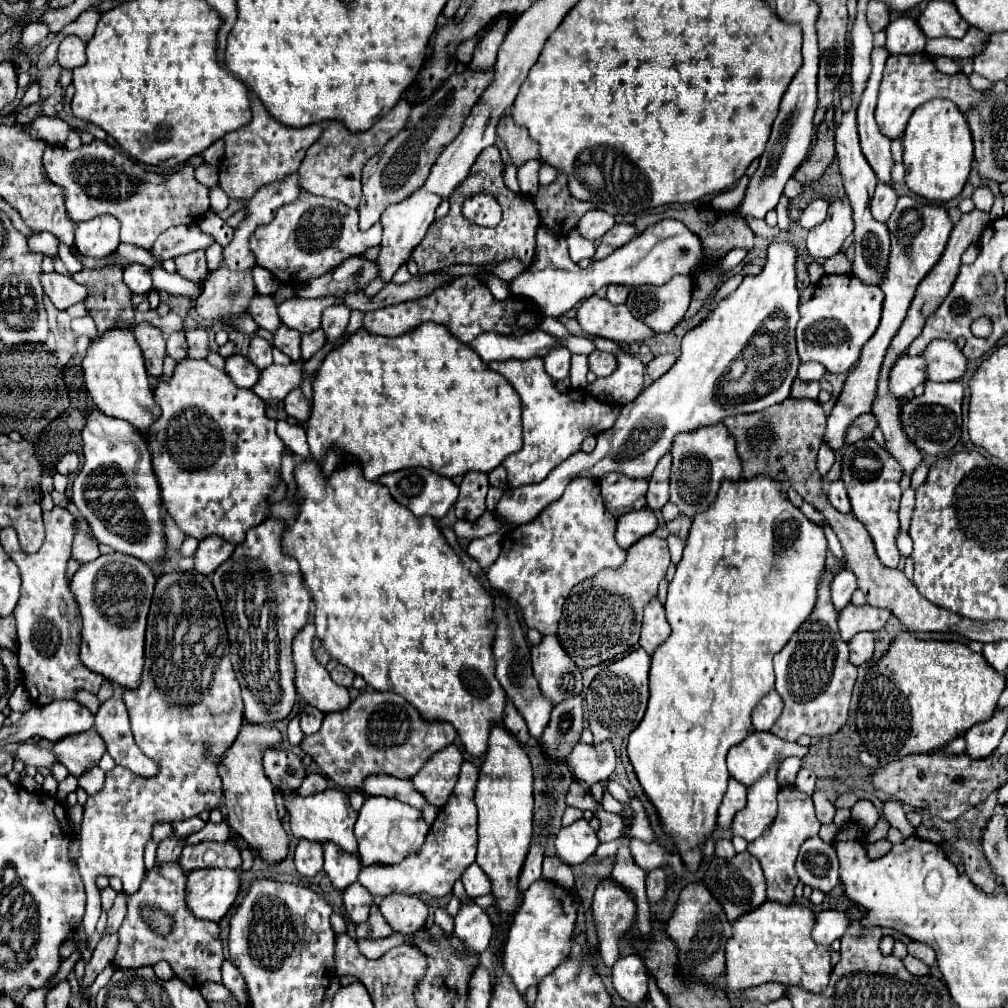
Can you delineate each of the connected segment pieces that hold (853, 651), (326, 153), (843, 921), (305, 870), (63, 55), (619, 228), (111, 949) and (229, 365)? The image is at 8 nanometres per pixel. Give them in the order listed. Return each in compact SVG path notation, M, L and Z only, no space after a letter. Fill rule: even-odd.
M859 633L849 641L849 661L853 665L865 663L873 655L873 633Z
M401 97L397 101L397 105L387 115L377 119L377 123L371 129L359 131L359 133L351 133L339 121L327 121L323 139L319 137L309 147L305 161L299 167L301 187L313 195L323 195L323 197L341 201L351 209L357 209L359 201L361 201L361 169L365 167L365 163L371 157L375 157L385 147L385 143L389 139L393 139L405 127L405 123L409 119L409 111L411 111L411 105L407 103L405 97Z
M819 911L815 913L815 923L813 923L813 939L823 945L823 947L829 947L831 949L831 943L835 939L841 939L843 933L845 933L845 927L847 927L849 919L845 913L839 913L839 911Z
M299 839L295 847L297 871L305 877L313 877L323 869L323 849L321 843L311 843L309 839Z
M67 35L59 45L57 61L61 67L67 67L67 69L85 65L85 43L77 35Z
M615 225L613 229L609 229L601 239L599 243L605 243L605 245L611 245L613 249L619 249L623 247L627 241L631 241L635 229L633 225Z
M107 935L103 937L95 951L93 951L93 957L91 957L91 963L85 967L85 977L83 977L83 985L81 985L81 991L85 991L93 981L95 977L107 967L113 963L113 957L115 957L115 947L119 947L119 935Z
M231 355L225 359L225 373L237 387L251 389L259 379L259 369L243 355Z

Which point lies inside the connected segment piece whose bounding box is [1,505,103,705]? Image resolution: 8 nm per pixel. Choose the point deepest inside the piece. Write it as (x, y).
(48, 626)

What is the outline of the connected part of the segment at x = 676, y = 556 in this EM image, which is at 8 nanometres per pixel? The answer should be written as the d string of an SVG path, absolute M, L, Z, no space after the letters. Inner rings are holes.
M669 535L669 537L667 537L667 545L669 545L669 551L671 551L671 561L673 561L673 563L679 563L681 553L683 553L683 547L685 547L685 541L681 541L681 539L675 537L675 535Z

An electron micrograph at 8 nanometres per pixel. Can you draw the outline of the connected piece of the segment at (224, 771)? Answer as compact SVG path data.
M243 723L241 731L231 743L231 747L219 757L217 771L223 781L223 797L227 805L227 823L229 827L239 833L249 845L259 849L261 857L267 863L275 863L285 859L289 839L287 833L281 827L281 821L277 817L275 809L275 787L263 773L263 751L265 749L277 749L281 747L281 733L279 729L267 729L261 723Z

